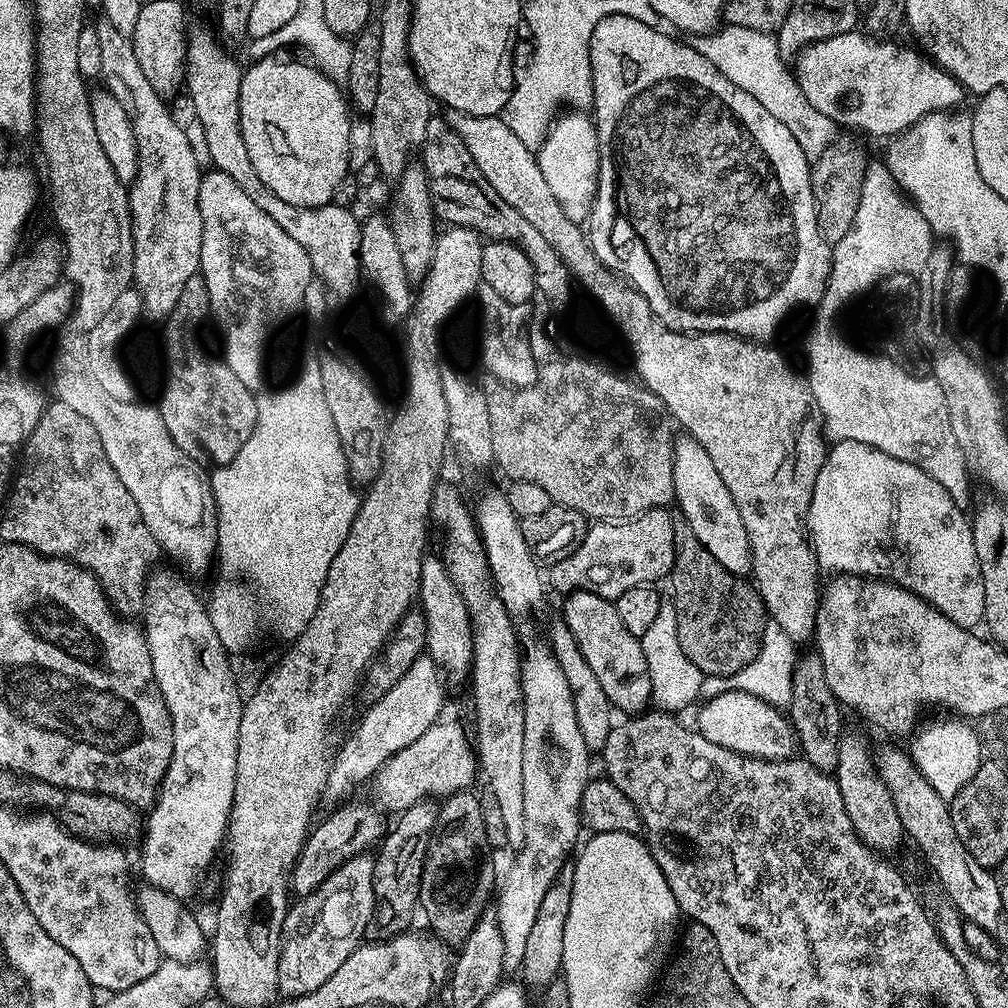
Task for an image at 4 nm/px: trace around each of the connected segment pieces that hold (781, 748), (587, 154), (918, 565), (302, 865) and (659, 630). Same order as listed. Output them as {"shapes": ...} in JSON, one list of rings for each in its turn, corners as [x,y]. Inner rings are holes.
{"shapes":[[[[730,692],[718,694],[699,705],[698,730],[710,742],[731,752],[753,756],[759,760],[786,760],[793,755],[798,741],[792,731],[792,721],[779,707],[768,704],[754,694]]],[[[568,110],[563,114],[557,115],[552,121],[551,128],[544,135],[544,140],[536,152],[536,164],[542,170],[546,182],[553,192],[554,198],[558,198],[558,206],[562,206],[562,214],[566,218],[577,222],[587,221],[592,203],[598,190],[598,170],[600,169],[600,151],[598,150],[598,138],[596,137],[596,125],[591,115],[585,114],[580,110]]],[[[853,440],[835,441],[827,449],[822,470],[818,472],[818,478],[814,482],[814,494],[808,511],[808,523],[806,531],[810,537],[810,543],[816,555],[816,565],[824,574],[847,574],[849,576],[863,576],[865,578],[879,578],[897,584],[900,588],[910,590],[918,598],[925,600],[930,606],[934,606],[950,622],[954,622],[963,628],[979,629],[984,624],[984,607],[986,606],[986,594],[984,593],[984,579],[982,570],[978,566],[978,554],[974,550],[974,538],[972,537],[972,525],[965,509],[960,508],[950,498],[950,494],[934,480],[930,474],[926,474],[918,466],[914,466],[905,460],[894,458],[866,442],[854,442]]],[[[347,804],[332,810],[320,825],[317,823],[309,831],[308,838],[300,848],[300,855],[297,856],[296,864],[290,873],[290,888],[297,897],[310,894],[350,858],[365,855],[371,844],[376,846],[383,841],[386,835],[385,813],[376,806],[367,808],[364,804]]],[[[671,598],[660,601],[658,618],[654,618],[650,630],[638,637],[642,646],[642,654],[646,654],[646,666],[652,683],[651,703],[659,711],[680,714],[683,708],[695,705],[700,700],[699,686],[704,680],[704,673],[686,658],[682,651],[682,642],[678,642],[678,618],[676,617],[676,604]]]]}

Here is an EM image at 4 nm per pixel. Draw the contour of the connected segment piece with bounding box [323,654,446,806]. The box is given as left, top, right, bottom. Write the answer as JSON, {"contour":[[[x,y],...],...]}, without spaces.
{"contour":[[[421,654],[410,666],[410,670],[406,670],[406,674],[402,674],[402,678],[398,678],[398,682],[394,682],[394,686],[390,686],[390,690],[386,690],[386,694],[382,694],[382,698],[371,701],[367,705],[368,709],[365,710],[364,717],[357,722],[356,729],[345,738],[341,748],[339,745],[335,749],[332,769],[326,778],[323,799],[329,800],[332,806],[339,805],[345,799],[343,796],[350,793],[356,784],[375,777],[377,770],[391,756],[398,754],[398,750],[410,746],[410,742],[414,742],[414,738],[422,738],[422,734],[426,734],[426,730],[430,730],[430,726],[434,726],[441,719],[440,711],[444,708],[444,688],[446,689],[445,673],[432,661],[431,656]]]}

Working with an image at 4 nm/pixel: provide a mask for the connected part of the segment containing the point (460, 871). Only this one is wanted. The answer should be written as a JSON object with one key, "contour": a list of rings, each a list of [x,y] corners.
{"contour":[[[465,790],[443,797],[436,809],[434,830],[422,866],[418,908],[421,913],[424,911],[435,939],[445,945],[463,944],[486,911],[484,903],[488,900],[488,892],[480,888],[480,855],[483,852],[486,852],[486,841],[479,795]]]}

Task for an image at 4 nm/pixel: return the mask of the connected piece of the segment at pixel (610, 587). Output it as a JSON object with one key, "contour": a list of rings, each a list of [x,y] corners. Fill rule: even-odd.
{"contour":[[[651,508],[632,520],[593,523],[578,550],[547,569],[547,583],[551,587],[553,584],[561,594],[583,590],[613,602],[626,594],[626,590],[634,590],[634,586],[655,585],[674,566],[672,517],[668,508]]]}

